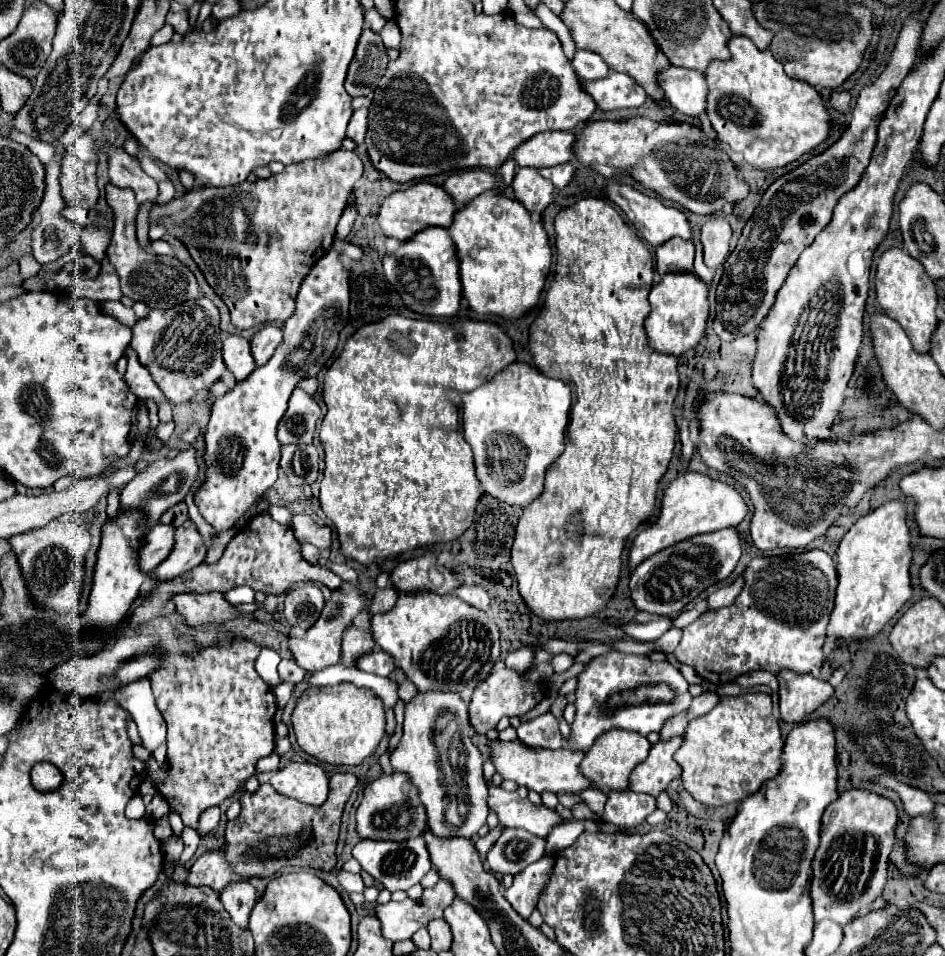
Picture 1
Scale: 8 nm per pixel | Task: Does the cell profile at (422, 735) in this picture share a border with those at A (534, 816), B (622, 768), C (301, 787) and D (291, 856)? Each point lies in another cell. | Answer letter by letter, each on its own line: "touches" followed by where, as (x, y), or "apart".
A: touches (487, 796)
B: apart
C: apart
D: apart

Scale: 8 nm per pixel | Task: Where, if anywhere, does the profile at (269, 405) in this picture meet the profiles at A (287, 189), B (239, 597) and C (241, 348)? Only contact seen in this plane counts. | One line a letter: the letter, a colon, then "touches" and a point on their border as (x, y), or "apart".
A: touches (301, 284)
B: apart
C: touches (247, 376)

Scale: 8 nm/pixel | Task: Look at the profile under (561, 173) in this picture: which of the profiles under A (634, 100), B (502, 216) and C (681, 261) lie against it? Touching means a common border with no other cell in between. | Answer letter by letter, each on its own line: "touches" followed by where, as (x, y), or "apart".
A: apart
B: apart
C: apart

